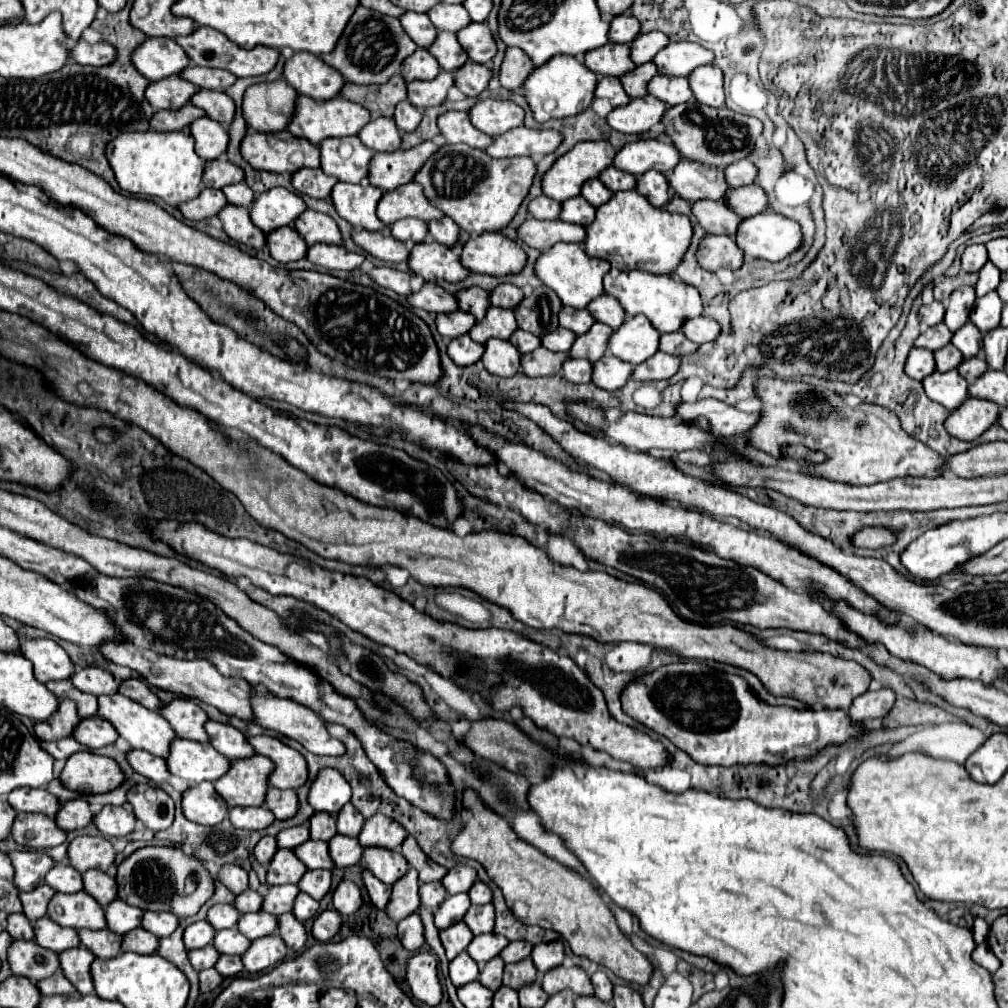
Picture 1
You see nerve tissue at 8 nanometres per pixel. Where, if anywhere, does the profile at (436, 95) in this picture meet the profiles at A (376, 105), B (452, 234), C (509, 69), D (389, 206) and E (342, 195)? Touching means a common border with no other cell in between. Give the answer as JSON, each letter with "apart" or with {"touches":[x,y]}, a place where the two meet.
{"A":{"touches":[406,91]},"B":"apart","C":"apart","D":"apart","E":"apart"}

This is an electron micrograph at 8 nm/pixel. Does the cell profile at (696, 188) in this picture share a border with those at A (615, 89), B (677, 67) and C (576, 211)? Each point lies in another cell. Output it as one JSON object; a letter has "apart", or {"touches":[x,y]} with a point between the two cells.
{"A":"apart","B":"apart","C":"apart"}

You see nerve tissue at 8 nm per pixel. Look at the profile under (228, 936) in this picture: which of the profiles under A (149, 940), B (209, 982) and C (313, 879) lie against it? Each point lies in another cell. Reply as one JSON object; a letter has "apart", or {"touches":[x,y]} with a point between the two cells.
{"A":"apart","B":"apart","C":"apart"}

